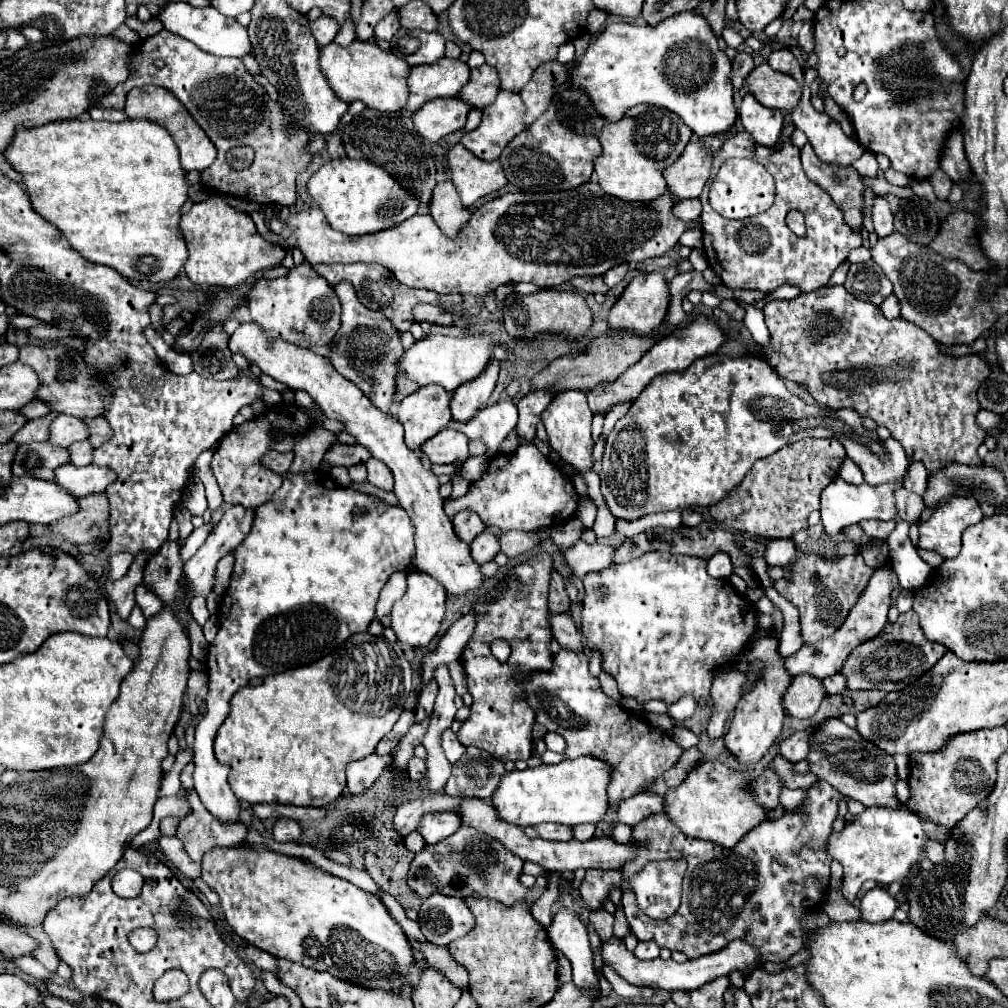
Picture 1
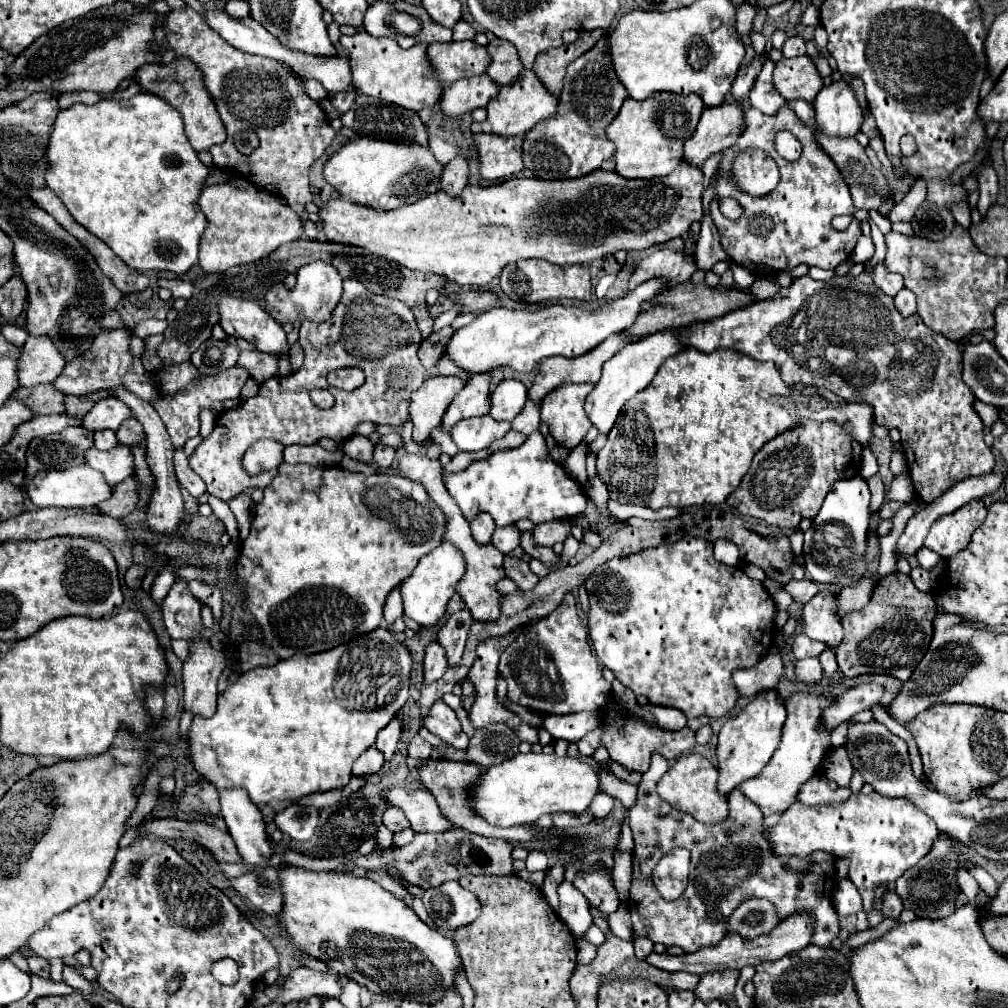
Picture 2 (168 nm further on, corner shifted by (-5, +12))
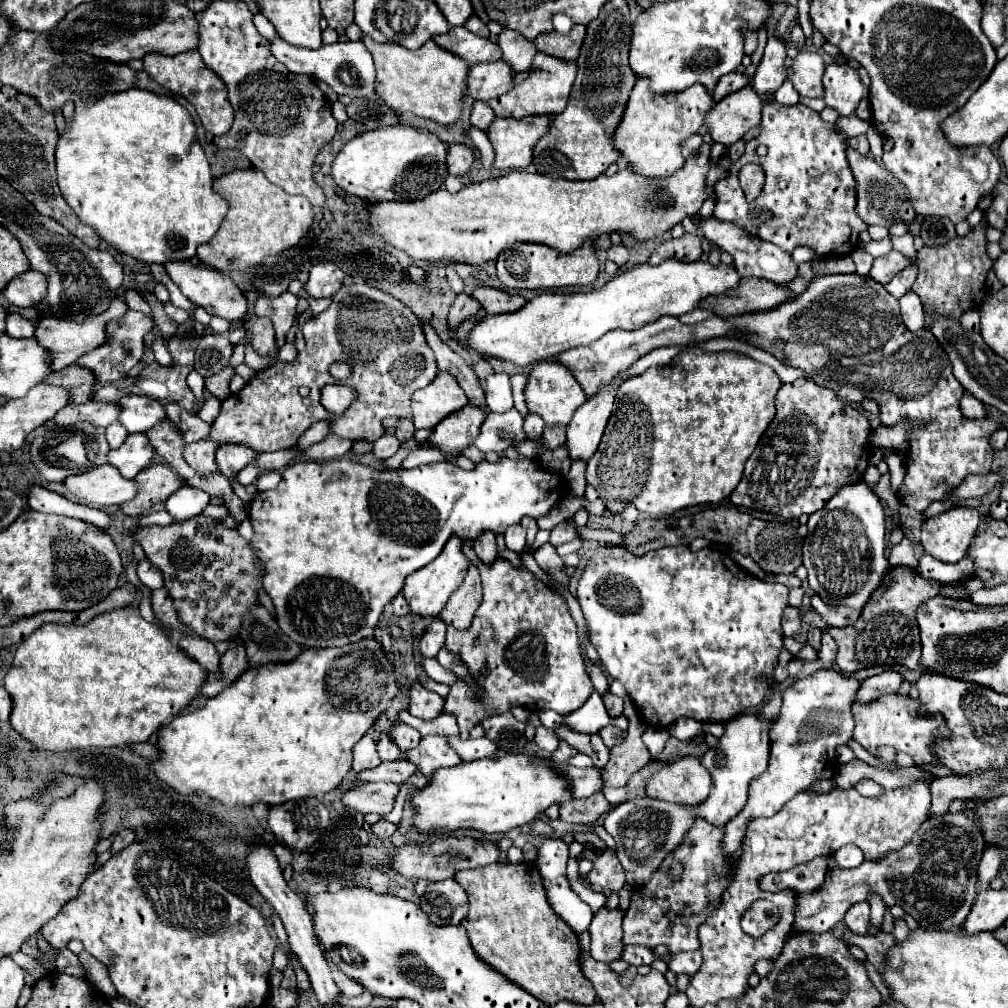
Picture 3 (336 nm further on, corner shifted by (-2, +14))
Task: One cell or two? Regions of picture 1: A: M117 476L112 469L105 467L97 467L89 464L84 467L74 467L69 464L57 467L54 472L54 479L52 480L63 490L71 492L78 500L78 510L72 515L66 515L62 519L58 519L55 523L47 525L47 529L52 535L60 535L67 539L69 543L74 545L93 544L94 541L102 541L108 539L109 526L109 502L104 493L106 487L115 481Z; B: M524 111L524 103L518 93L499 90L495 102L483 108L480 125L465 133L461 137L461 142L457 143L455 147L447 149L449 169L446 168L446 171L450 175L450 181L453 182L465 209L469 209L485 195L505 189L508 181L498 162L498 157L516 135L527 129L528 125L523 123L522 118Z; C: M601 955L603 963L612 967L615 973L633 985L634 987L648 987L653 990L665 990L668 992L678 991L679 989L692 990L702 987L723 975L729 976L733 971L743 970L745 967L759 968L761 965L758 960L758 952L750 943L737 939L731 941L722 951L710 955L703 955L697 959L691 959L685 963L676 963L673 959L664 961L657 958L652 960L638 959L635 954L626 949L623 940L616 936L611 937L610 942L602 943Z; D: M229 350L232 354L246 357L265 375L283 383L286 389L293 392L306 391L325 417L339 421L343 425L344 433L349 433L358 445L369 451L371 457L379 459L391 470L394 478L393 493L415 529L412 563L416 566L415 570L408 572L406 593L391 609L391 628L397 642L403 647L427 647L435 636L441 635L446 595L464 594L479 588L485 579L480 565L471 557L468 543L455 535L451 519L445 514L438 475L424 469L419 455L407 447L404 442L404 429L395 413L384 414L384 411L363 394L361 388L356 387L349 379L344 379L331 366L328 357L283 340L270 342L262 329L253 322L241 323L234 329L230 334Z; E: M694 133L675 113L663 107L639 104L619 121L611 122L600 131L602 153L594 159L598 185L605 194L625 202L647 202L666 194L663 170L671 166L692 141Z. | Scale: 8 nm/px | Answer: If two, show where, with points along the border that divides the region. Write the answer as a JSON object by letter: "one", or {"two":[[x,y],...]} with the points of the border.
{"A":{"two":[[103,492],[94,492],[76,497]]},"B":{"two":[[461,142],[463,146],[478,158],[486,161],[497,160]]},"C":"one","D":{"two":[[415,569],[430,574],[447,593]]},"E":"one"}

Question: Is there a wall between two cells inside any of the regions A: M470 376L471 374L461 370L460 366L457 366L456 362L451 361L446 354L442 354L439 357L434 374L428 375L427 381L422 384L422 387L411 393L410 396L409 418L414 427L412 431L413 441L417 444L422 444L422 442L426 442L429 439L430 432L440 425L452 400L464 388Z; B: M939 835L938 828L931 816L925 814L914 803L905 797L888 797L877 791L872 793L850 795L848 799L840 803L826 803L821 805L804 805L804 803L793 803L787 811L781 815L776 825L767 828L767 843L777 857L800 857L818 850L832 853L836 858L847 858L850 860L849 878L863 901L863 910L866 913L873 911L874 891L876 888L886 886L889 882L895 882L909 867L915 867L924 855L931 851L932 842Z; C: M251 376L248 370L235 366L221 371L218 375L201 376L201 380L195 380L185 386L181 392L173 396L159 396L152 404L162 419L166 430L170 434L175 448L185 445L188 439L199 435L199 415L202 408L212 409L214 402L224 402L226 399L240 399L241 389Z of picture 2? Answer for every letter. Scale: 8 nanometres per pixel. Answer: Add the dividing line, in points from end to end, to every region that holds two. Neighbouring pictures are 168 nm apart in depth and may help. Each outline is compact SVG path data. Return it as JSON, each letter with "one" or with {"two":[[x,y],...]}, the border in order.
{"A":{"two":[[433,374],[454,375],[465,383]]},"B":"one","C":"one"}

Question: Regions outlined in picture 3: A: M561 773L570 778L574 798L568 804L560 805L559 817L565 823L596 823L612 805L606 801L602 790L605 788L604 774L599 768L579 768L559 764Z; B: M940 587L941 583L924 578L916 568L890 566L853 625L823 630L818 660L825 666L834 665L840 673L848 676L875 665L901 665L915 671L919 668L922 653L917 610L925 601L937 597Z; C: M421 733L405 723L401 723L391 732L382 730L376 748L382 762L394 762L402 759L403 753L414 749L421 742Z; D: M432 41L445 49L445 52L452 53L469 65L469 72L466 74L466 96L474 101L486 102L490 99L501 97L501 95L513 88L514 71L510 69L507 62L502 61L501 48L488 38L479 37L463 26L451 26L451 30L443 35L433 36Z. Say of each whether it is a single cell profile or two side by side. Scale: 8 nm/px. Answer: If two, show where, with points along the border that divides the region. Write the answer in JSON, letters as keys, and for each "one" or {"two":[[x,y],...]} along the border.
{"A":{"two":[[601,792],[595,792],[591,796],[584,798],[574,798]]},"B":{"two":[[825,630],[836,644],[834,664]]},"C":{"two":[[390,732],[389,735],[392,741],[402,753]]},"D":{"two":[[500,60],[473,64],[469,67]]}}

